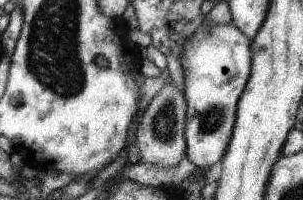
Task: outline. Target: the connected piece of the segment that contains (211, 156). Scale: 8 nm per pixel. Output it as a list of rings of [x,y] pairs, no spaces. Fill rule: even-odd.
[[[232,23],[198,26],[186,37],[179,53],[183,75],[186,119],[184,156],[196,167],[208,169],[228,147],[235,107],[250,71],[250,40]]]

